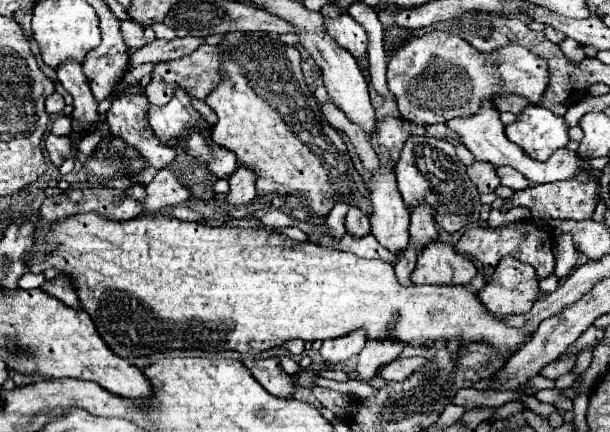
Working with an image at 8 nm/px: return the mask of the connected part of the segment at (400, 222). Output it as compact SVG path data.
M380 165L380 171L372 175L374 183L372 191L372 207L374 213L370 215L370 233L376 241L386 247L390 253L398 255L408 245L408 223L410 223L410 209L400 199L400 191L396 187L394 169L388 165Z

